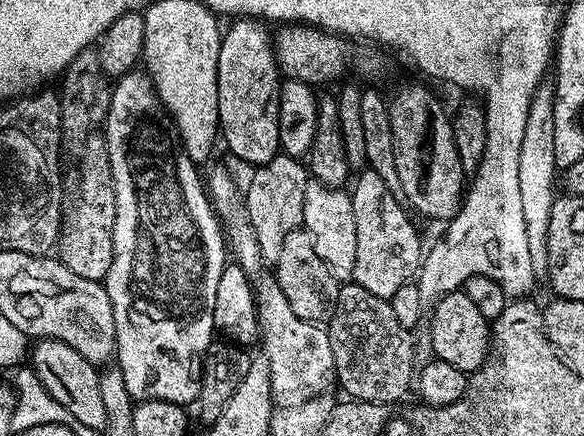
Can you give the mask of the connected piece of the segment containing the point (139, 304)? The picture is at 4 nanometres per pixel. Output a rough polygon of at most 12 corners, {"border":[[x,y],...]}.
{"border":[[137,68],[102,133],[115,361],[195,403],[226,237]]}

